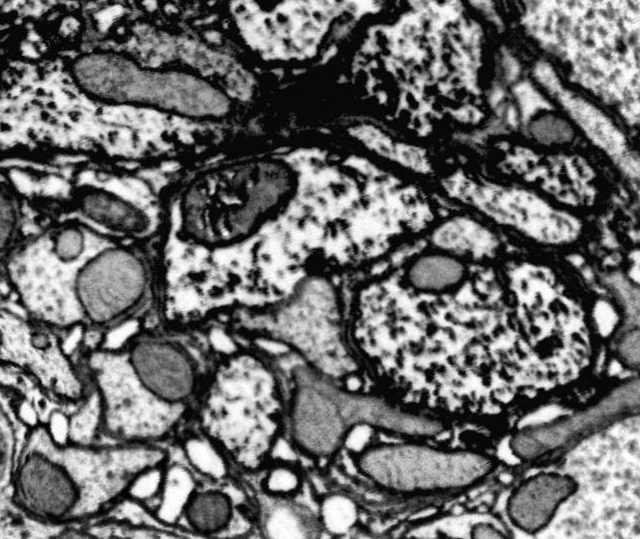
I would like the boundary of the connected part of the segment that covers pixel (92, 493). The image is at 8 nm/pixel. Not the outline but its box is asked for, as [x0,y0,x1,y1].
[25,426,165,520]

